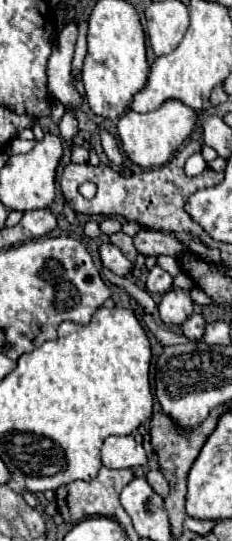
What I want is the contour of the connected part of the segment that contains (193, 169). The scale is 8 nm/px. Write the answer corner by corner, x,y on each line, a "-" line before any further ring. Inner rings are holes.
200,152
192,154
192,156
188,158
186,166
184,166
184,170
186,170
186,174
188,174
188,176
198,176
204,168
206,168
206,162
204,162
204,158
202,158
202,154
200,154

